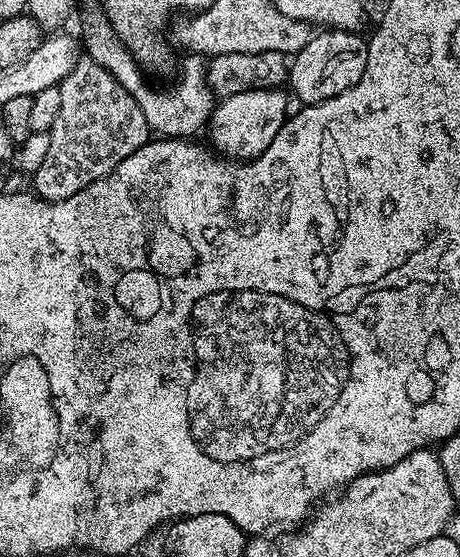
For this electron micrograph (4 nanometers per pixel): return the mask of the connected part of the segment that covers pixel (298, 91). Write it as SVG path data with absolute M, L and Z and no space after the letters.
M327 28L311 37L309 44L305 44L305 48L301 48L290 59L290 93L295 93L300 103L314 104L341 96L341 92L353 88L353 84L361 80L361 72L365 72L367 63L368 39L361 35L354 30Z

